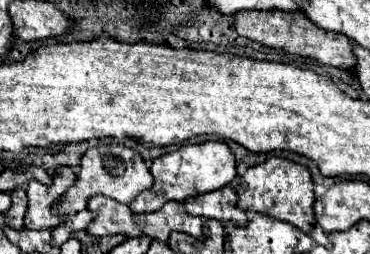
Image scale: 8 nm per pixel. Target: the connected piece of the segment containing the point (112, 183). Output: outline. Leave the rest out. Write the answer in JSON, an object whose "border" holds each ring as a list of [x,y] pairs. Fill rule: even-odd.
{"border":[[[98,145],[84,153],[84,157],[80,161],[80,173],[78,173],[76,183],[58,199],[54,211],[60,217],[78,213],[78,211],[86,209],[88,199],[94,195],[106,195],[120,203],[132,203],[142,191],[152,187],[152,183],[154,183],[154,179],[152,179],[148,167],[144,165],[144,159],[136,151],[132,151],[124,145]]]}

